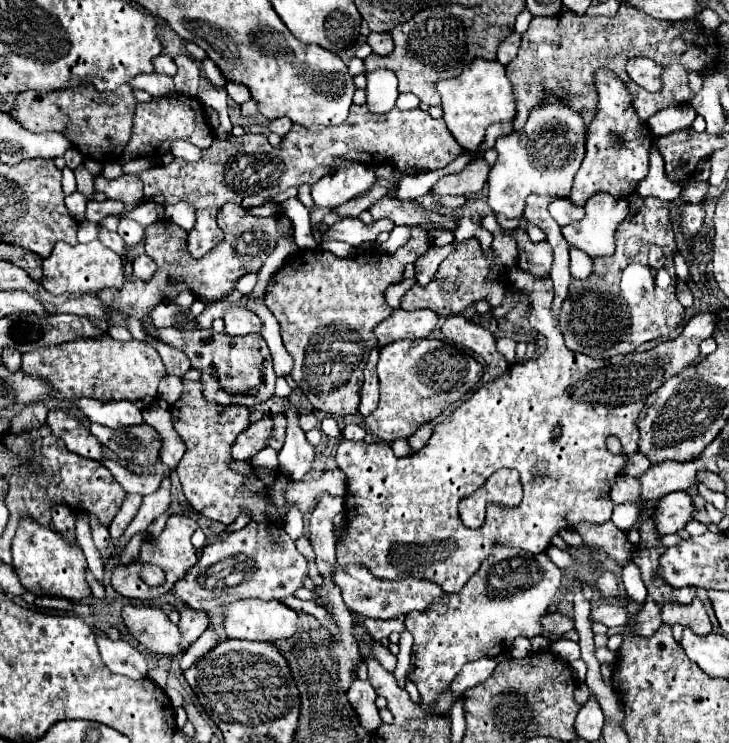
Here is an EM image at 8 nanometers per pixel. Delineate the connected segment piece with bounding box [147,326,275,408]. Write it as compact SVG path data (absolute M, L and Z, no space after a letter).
M149 326L147 334L157 338L173 348L179 348L187 354L193 368L199 368L203 380L217 380L217 384L203 384L205 398L217 404L243 404L255 406L273 396L275 390L275 372L271 364L269 348L261 334L247 334L247 336L229 336L217 334L213 330L195 330L195 332L181 332L177 328L155 328Z

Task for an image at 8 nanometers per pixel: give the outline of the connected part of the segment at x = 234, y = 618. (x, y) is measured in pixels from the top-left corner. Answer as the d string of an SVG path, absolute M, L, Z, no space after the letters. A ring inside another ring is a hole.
M239 600L225 608L225 634L227 638L237 640L255 640L255 642L273 642L285 640L297 634L297 612L281 604L279 600Z

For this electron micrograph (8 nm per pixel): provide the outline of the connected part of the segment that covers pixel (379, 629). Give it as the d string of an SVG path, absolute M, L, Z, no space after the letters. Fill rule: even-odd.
M361 614L355 616L357 620L361 620L361 626L369 632L369 636L375 640L375 642L381 642L383 638L387 638L391 632L401 632L405 628L403 624L403 616L397 616L393 620L369 620Z

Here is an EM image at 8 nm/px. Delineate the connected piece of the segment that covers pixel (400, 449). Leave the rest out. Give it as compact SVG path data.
M397 438L395 442L391 442L391 448L393 448L393 452L397 454L397 458L411 454L411 446L409 446L409 440L407 440L407 438Z

